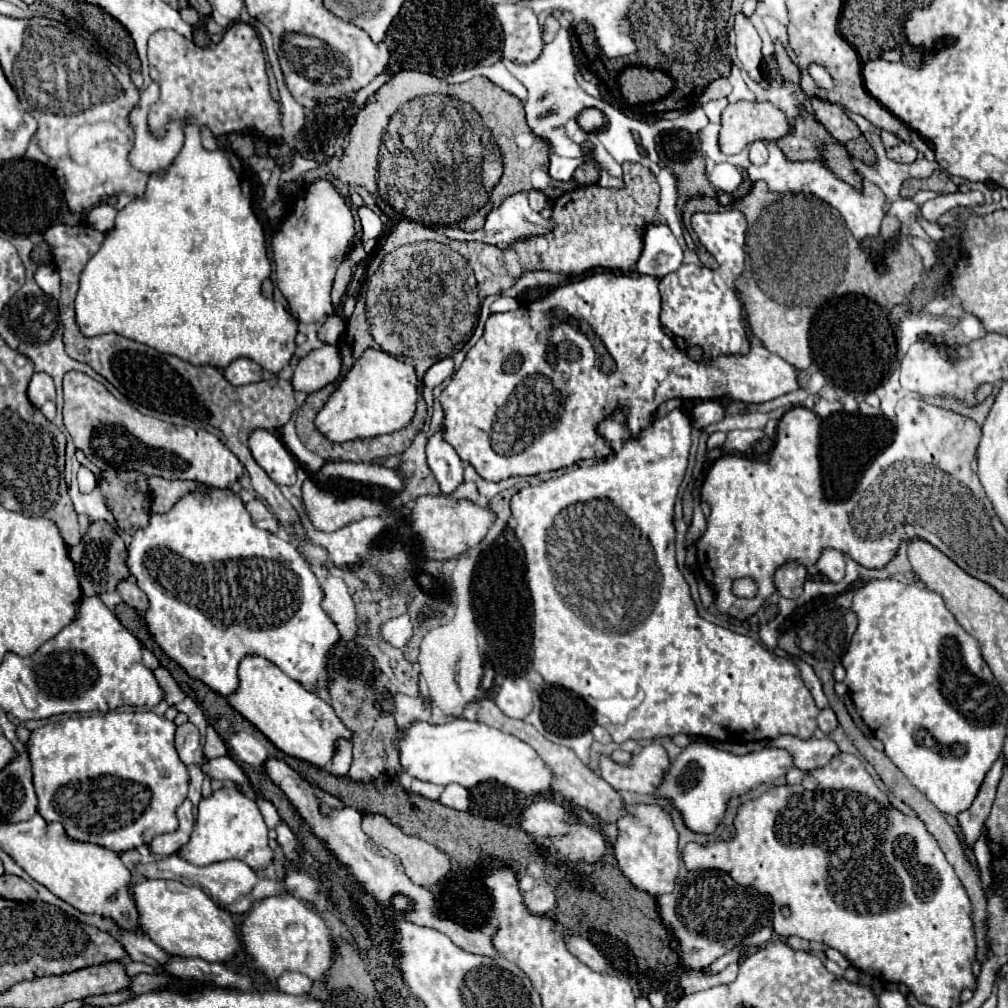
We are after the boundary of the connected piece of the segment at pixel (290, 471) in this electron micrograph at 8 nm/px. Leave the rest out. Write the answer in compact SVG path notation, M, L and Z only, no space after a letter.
M254 430L250 436L250 452L278 486L292 486L296 482L298 462L274 430Z

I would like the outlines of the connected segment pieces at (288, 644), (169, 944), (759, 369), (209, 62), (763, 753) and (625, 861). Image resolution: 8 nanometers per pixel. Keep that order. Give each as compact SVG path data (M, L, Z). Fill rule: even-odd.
M206 486L206 490L194 490L194 492L188 492L184 494L172 510L164 512L164 514L152 514L150 516L150 522L146 528L140 528L132 534L132 542L128 546L128 556L126 556L126 566L130 570L130 574L136 578L136 584L142 592L146 592L148 596L148 610L144 610L144 622L148 626L148 632L152 634L152 638L156 640L156 644L164 650L166 656L170 656L178 666L182 666L192 678L204 682L206 686L210 686L214 692L222 694L222 696L230 696L238 690L238 666L240 662L246 658L246 656L262 656L266 660L270 660L272 664L276 664L284 674L288 674L292 680L300 682L306 690L312 690L312 692L318 692L320 688L326 688L330 686L330 674L328 674L328 652L340 642L340 632L336 630L336 624L330 620L328 612L322 608L322 598L324 598L324 592L322 592L322 586L318 582L318 578L314 576L310 564L302 558L302 554L298 552L298 548L268 532L268 530L260 530L258 526L254 526L242 498L232 490L232 488L212 488L212 486ZM212 618L256 618L256 622L215 622Z
M142 880L132 886L132 894L140 912L140 926L144 932L170 954L188 956L188 958L202 958L206 962L230 962L240 950L240 938L236 932L236 924L228 910L216 906L200 888L186 886L178 880Z
M605 270L584 276L580 280L568 282L564 286L554 288L552 292L548 292L546 296L540 296L536 300L532 300L528 306L520 306L515 310L504 312L504 314L492 314L486 320L486 328L482 338L478 340L478 344L466 354L460 370L452 376L450 384L442 390L440 394L440 406L444 410L444 440L456 450L456 454L474 466L474 470L488 482L500 482L512 476L534 476L540 472L552 472L564 466L572 466L578 460L584 458L606 458L612 454L612 448L608 446L608 442L604 442L604 438L600 438L598 434L598 424L604 418L610 418L618 408L622 408L626 412L626 424L630 430L630 436L636 438L644 428L650 426L656 408L670 400L670 398L682 398L682 400L714 400L714 398L730 398L730 400L740 400L740 402L768 402L774 400L778 396L784 396L792 390L798 390L798 378L796 378L796 368L790 366L786 360L782 360L780 356L768 352L764 346L750 346L750 350L746 354L730 354L730 356L718 356L718 358L710 358L710 360L692 360L686 352L682 352L676 342L664 332L660 320L660 292L658 292L658 278L654 276L630 276L625 274L617 274L613 271Z
M250 24L230 26L220 44L200 48L174 30L160 30L148 42L150 76L160 84L160 100L150 106L148 122L152 132L162 132L170 118L186 122L186 112L198 126L208 126L214 136L246 132L254 128L266 138L282 136L280 104L272 100L268 76L264 72L264 52L260 38Z
M694 740L670 762L660 786L654 790L652 798L666 798L682 816L688 830L696 834L712 834L722 822L728 802L738 798L760 784L770 784L784 776L792 766L792 758L780 748L762 748L750 754L734 754L718 750L710 742Z
M656 804L628 806L628 814L618 820L618 838L614 842L614 856L622 874L642 892L658 896L674 888L680 866L678 834L670 816Z

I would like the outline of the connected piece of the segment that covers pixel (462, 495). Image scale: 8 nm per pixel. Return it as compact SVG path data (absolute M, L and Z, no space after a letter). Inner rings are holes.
M464 482L460 484L460 488L452 494L456 500L470 500L470 502L476 502L478 500L478 490L472 482Z

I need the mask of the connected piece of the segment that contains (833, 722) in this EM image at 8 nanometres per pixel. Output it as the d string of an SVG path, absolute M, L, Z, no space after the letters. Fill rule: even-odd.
M824 708L818 716L818 728L824 732L824 734L830 734L838 728L838 720L836 720L836 714L832 708Z

